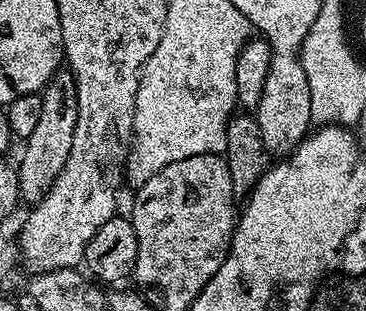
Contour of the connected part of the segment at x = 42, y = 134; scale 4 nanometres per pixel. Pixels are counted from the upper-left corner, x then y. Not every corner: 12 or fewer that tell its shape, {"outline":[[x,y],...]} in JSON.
{"outline":[[58,70],[16,163],[21,202],[41,202],[66,168],[76,81]]}

